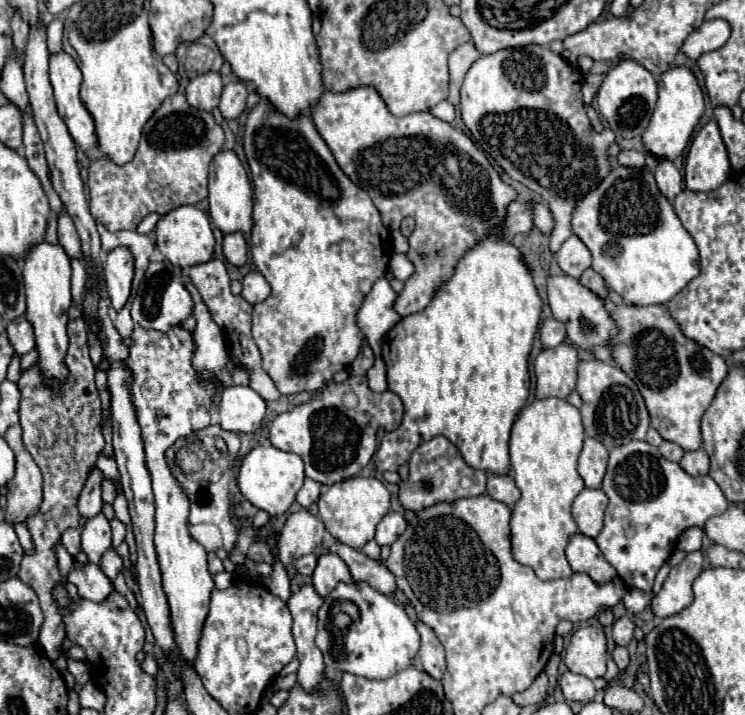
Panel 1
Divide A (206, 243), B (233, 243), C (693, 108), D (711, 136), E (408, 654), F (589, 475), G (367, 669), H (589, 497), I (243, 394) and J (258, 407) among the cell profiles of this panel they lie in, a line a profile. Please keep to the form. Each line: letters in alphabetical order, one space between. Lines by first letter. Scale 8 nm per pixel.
A
B
C
D
E G
F
H
I J

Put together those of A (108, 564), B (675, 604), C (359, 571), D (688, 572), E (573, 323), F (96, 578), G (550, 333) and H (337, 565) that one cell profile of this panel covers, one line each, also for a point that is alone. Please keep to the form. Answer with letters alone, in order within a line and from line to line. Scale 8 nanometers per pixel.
A
B D
C
E
F
G
H

